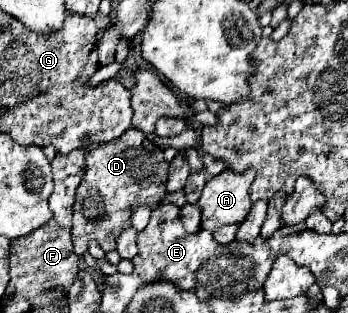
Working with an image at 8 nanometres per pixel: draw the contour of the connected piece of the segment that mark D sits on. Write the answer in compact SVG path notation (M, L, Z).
M129 127L119 139L115 139L115 143L103 143L99 147L91 147L87 151L87 171L83 175L83 181L77 187L77 199L75 199L75 207L73 207L73 251L77 255L83 255L87 251L89 241L97 241L101 245L103 251L111 251L115 249L115 235L119 235L119 231L125 231L131 227L129 223L129 213L131 213L131 203L137 197L143 197L143 203L153 207L155 203L159 203L165 197L165 181L167 181L167 167L169 163L165 163L163 159L163 151L159 147L155 147L145 133Z

